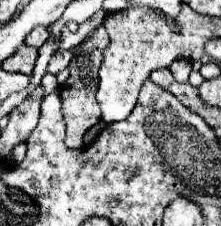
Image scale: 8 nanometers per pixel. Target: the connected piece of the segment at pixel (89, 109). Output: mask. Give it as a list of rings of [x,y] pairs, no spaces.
[[[99,26],[87,42],[77,46],[75,56],[69,64],[69,78],[59,88],[59,96],[61,96],[61,102],[63,102],[61,112],[63,112],[63,118],[65,118],[65,126],[67,126],[67,138],[65,138],[67,148],[79,148],[83,144],[83,134],[101,120],[101,108],[95,100],[95,88],[97,88],[99,64],[103,60],[101,58],[103,48],[107,48],[107,32],[105,32],[103,26]]]

